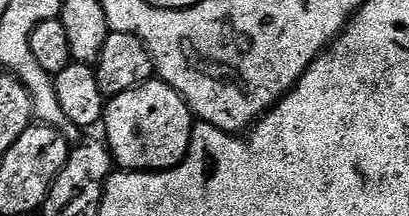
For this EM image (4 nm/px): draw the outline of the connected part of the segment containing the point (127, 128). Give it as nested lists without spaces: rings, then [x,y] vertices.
[[[151,80],[128,92],[120,92],[109,99],[104,111],[104,141],[114,157],[115,167],[128,170],[170,170],[184,160],[190,147],[190,133],[194,131],[195,117],[190,112],[186,100],[181,98],[167,82]]]

